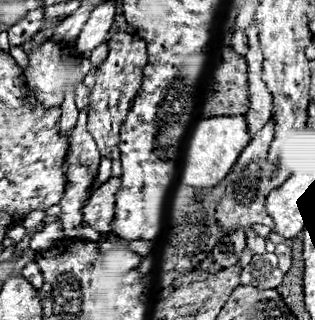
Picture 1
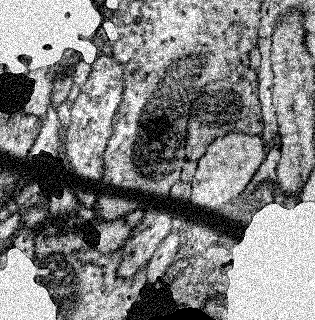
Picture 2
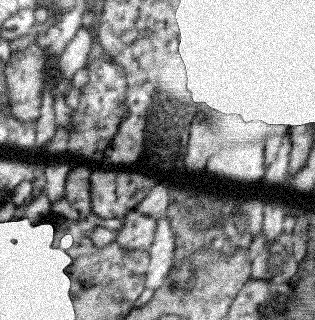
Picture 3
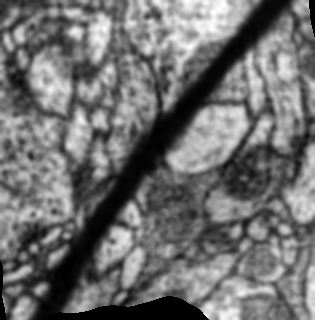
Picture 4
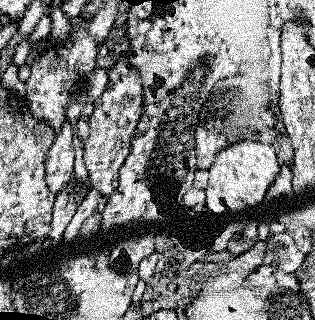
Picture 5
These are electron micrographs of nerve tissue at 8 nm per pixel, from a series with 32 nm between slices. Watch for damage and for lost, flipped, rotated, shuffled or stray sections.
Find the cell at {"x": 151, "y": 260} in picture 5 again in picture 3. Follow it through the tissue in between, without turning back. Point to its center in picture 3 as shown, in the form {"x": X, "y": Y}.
{"x": 163, "y": 250}

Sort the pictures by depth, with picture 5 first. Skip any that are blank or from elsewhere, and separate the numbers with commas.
5, 2, 4, 1, 3

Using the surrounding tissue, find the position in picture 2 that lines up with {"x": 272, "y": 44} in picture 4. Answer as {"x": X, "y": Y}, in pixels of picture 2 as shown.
{"x": 292, "y": 83}

